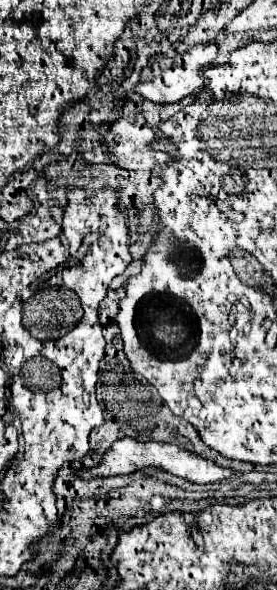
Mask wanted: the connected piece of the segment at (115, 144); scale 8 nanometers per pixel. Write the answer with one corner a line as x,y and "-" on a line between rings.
141,113
134,116
122,116
122,118
114,120
114,126
110,126
110,132
106,136
102,136
102,142
108,146
108,154
100,148
82,152
82,158
86,160
88,166
105,163
114,164
124,170
152,170
152,168
158,168
160,164
164,166
170,162
170,156
166,152
152,150
154,148
154,132
146,125
146,120

